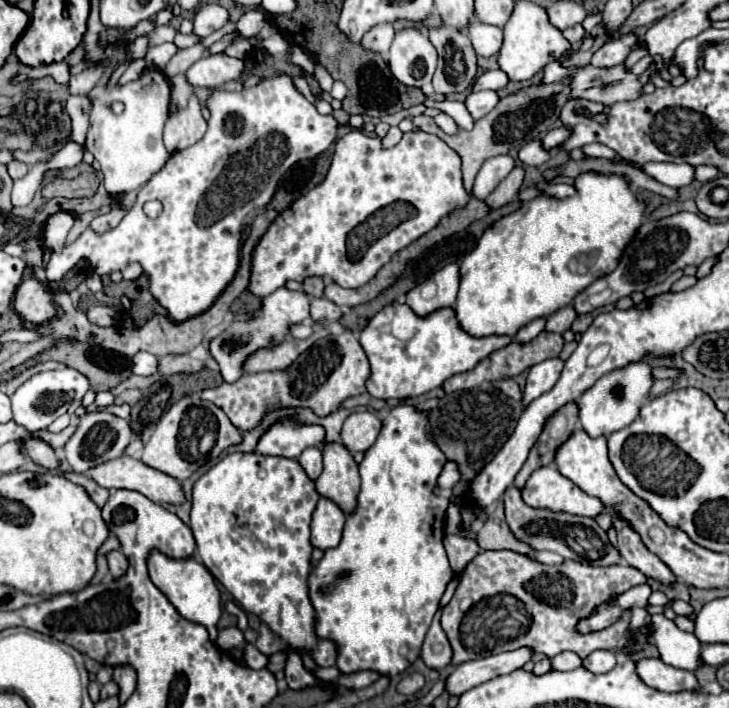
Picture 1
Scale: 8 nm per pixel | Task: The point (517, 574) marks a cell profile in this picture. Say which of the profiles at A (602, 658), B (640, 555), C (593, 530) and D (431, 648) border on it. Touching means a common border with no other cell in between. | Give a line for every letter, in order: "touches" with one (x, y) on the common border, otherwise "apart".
A: touches (596, 650)
B: touches (637, 569)
C: touches (592, 564)
D: touches (446, 635)

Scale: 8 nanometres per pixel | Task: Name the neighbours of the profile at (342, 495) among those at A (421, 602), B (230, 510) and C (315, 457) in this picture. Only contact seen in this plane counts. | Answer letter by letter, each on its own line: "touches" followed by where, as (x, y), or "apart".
A: touches (359, 490)
B: touches (316, 490)
C: touches (322, 464)

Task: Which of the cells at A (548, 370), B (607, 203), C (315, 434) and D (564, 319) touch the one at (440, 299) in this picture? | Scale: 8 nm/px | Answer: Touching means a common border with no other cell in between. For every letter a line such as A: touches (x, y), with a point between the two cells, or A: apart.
A: apart
B: touches (459, 283)
C: apart
D: apart

